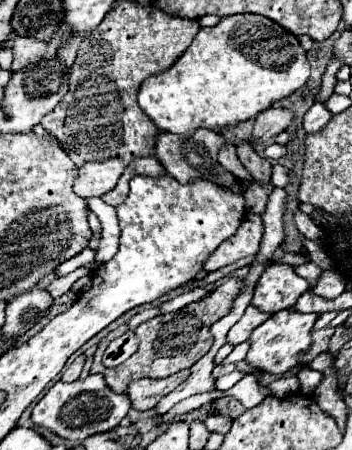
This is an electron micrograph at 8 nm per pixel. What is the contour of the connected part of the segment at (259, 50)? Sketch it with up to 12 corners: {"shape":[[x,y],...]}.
{"shape":[[270,18],[200,28],[138,104],[160,132],[230,128],[302,88]]}

